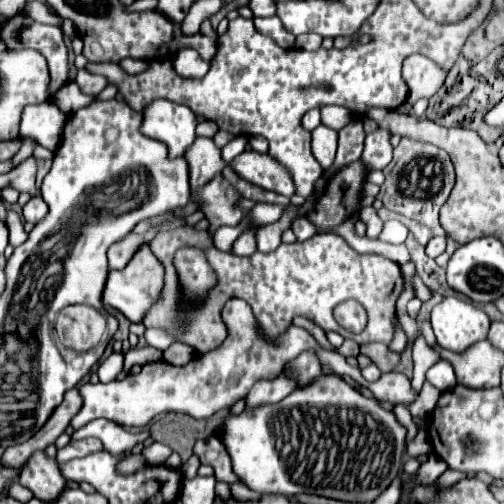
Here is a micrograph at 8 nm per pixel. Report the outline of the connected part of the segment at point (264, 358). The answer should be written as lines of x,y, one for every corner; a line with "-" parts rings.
228,300
222,310
222,318
228,326
226,342
222,342
222,346
212,352
198,354
186,366
172,366
160,360
144,364
138,374
128,374
122,380
114,380
108,384
82,384
80,394
84,398
84,404
82,410
72,418
70,426
78,430
96,418
106,418
120,426
146,426
154,416
164,412
184,412
194,418
206,418
218,410
230,408
234,402
244,398
256,380
278,376
284,368
284,362
290,362
310,348
314,348
320,362
332,366
336,374
348,374
362,386
368,384
366,380
362,380
360,370
352,368
342,354
320,348
320,344
304,328
292,324
278,338
268,338
260,330
260,326
256,326
256,318
244,300

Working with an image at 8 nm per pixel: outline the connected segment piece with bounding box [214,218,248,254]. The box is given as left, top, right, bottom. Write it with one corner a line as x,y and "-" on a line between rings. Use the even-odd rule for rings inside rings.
244,218
242,224
236,226
236,228
218,228
218,230
216,230
216,236
214,236
216,248
232,254
232,242
234,242
236,236
240,236
240,232
244,230
244,226
248,226
248,218

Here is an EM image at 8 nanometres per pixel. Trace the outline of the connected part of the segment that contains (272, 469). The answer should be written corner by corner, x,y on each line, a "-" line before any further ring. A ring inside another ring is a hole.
320,374
312,386
296,388
278,404
228,414
222,422
220,440
228,450
234,474
250,490
284,496
308,492
344,502
374,502
402,470
402,456
406,452
406,428
396,420
394,412
384,410
376,398
366,398
336,374

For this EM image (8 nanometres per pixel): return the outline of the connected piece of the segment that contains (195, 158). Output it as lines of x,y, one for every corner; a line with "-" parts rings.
198,136
192,146
188,146
188,154
184,154
190,166
190,186
202,186
208,180
212,180
226,162
220,156
220,148
216,148
212,138

